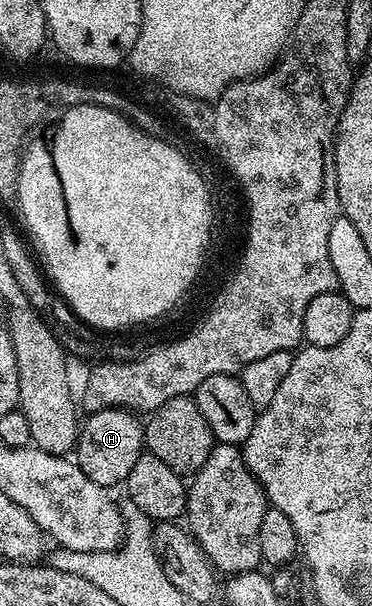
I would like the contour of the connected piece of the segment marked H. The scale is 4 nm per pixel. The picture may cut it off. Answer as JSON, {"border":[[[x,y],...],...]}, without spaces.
{"border":[[[101,409],[85,418],[78,435],[76,462],[92,482],[105,487],[121,486],[128,479],[136,459],[144,451],[144,425],[131,410]]]}

